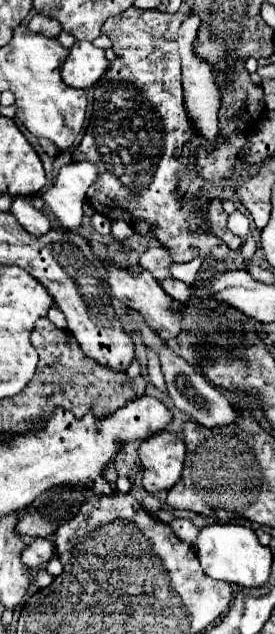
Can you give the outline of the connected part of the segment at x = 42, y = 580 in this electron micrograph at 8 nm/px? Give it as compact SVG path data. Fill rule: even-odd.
M40 567L40 569L36 569L36 571L34 571L34 575L32 575L32 583L34 583L38 589L48 587L48 585L52 583L52 579L54 579L54 577L52 577L52 575L48 575L48 573L46 573L46 569L42 569L42 567Z

